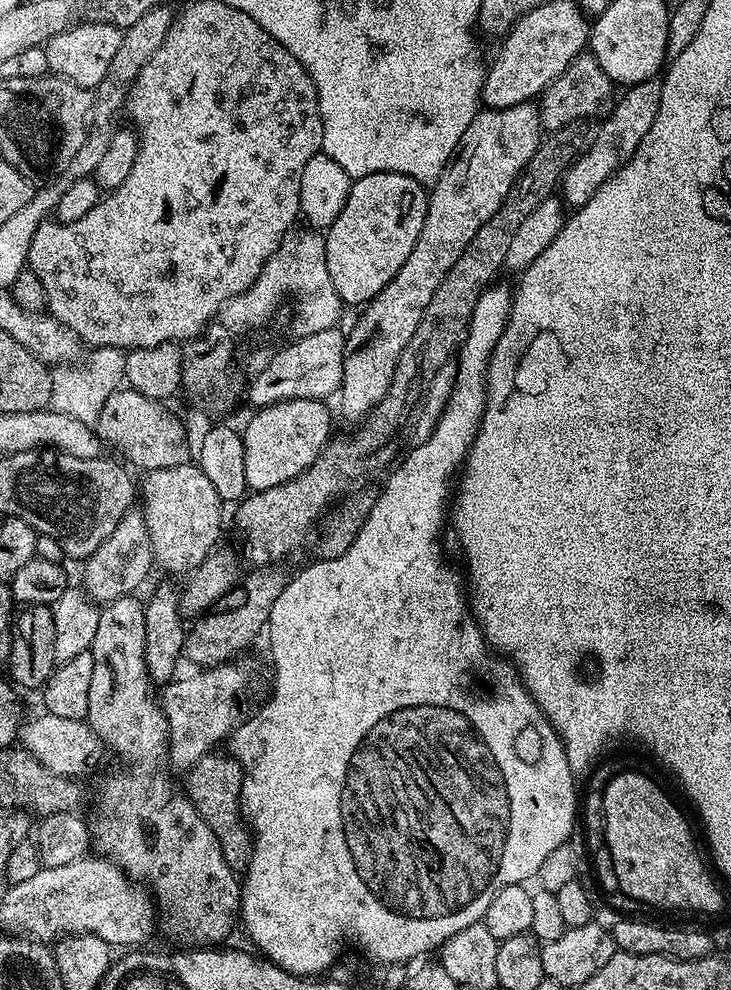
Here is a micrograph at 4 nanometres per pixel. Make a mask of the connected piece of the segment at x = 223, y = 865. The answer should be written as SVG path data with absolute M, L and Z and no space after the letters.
M135 595L130 596L123 596L122 598L118 598L114 602L110 602L109 604L103 605L103 607L100 608L100 617L98 618L98 631L94 634L94 642L91 646L91 653L92 657L94 658L94 675L92 677L92 681L90 682L90 706L88 707L88 715L86 717L86 723L91 726L91 728L94 730L94 734L96 737L100 740L101 745L105 749L109 748L110 751L113 752L114 755L117 756L120 760L128 760L124 764L124 768L120 768L117 770L117 772L112 772L109 774L109 776L104 776L100 780L100 785L96 788L96 817L91 817L90 820L90 840L91 843L94 845L95 851L97 853L103 854L105 857L108 858L114 858L114 863L128 875L133 881L141 882L140 880L145 880L146 883L149 884L150 887L152 887L151 895L155 897L157 901L158 899L161 900L162 903L165 904L164 908L164 916L166 919L168 919L168 928L172 932L176 932L176 936L178 939L181 940L181 945L184 946L220 946L225 943L224 939L227 938L228 935L231 934L232 931L235 930L235 928L238 928L238 925L241 923L240 918L240 885L242 883L241 877L237 875L237 873L234 871L233 865L229 864L227 858L224 856L224 848L222 845L218 842L218 838L214 834L214 830L211 828L211 826L205 822L205 820L202 818L202 814L198 814L198 810L195 808L195 806L192 805L191 800L188 799L187 796L184 795L183 791L178 790L178 784L176 781L176 784L174 781L171 780L170 777L168 777L169 769L166 767L166 761L168 760L168 723L166 722L164 718L164 709L162 707L161 701L159 699L156 700L154 697L152 697L152 688L153 685L150 683L148 679L148 671L146 670L146 664L144 662L144 651L146 650L146 618L144 617L144 610L141 604L141 601L136 601L137 597Z

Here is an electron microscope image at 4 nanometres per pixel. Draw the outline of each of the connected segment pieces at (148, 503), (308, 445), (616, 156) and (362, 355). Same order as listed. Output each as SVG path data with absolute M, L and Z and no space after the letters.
M189 462L182 466L170 466L166 470L154 470L143 477L144 485L139 485L138 496L144 499L142 511L146 530L149 531L152 558L157 565L168 572L191 573L217 547L220 540L220 527L224 524L225 505L218 498L218 490L210 483L210 478L202 474L195 463Z
M294 398L279 400L277 404L253 411L252 421L242 428L246 450L246 482L252 492L270 490L270 486L282 486L290 478L298 478L305 472L325 444L329 443L328 431L332 428L332 416L324 400Z
M656 78L644 80L641 84L631 85L625 91L628 93L615 101L612 110L603 117L604 125L597 130L592 145L589 148L587 145L564 171L558 188L561 193L564 191L562 200L565 205L572 204L573 209L581 208L598 190L598 186L602 186L602 182L610 179L632 157L638 142L646 138L646 130L650 130L658 114L660 85L661 81Z
M535 103L519 104L518 106L506 106L505 108L489 108L476 113L474 122L466 126L466 134L462 134L462 142L454 150L454 154L448 160L448 165L442 170L436 183L431 185L428 192L428 209L422 226L422 234L418 234L418 242L414 242L414 250L410 250L410 258L402 262L402 270L394 274L394 278L380 293L363 305L360 317L356 325L346 336L344 346L344 369L342 370L342 382L338 393L340 400L340 416L346 423L355 425L371 416L372 411L383 403L384 395L392 384L392 378L396 373L396 365L405 348L408 347L414 330L418 330L418 322L422 322L422 314L426 306L430 306L430 298L434 298L434 290L442 286L442 278L450 274L450 266L462 258L462 250L494 218L498 206L510 194L510 186L520 177L521 170L534 158L542 143L542 127L540 123L540 109Z

